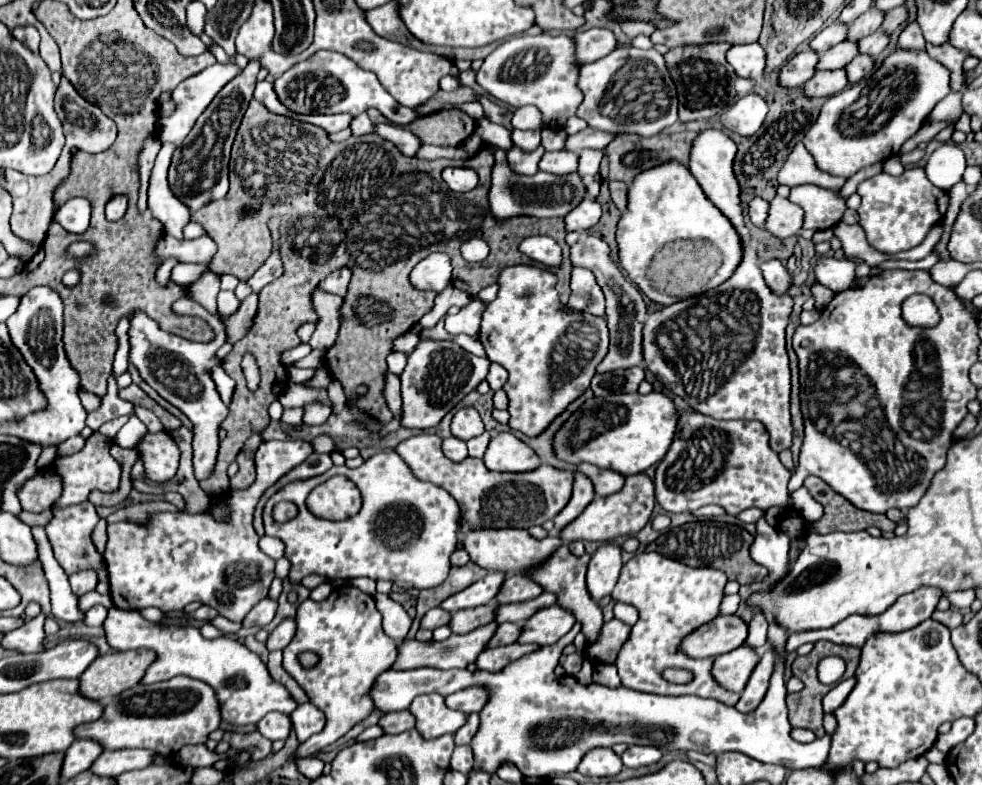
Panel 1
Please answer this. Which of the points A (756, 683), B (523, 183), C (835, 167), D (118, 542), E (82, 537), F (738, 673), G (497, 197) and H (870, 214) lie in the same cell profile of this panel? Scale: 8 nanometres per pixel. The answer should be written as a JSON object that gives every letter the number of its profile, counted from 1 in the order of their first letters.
{"A":1,"B":2,"C":3,"D":4,"E":5,"F":6,"G":2,"H":7}

